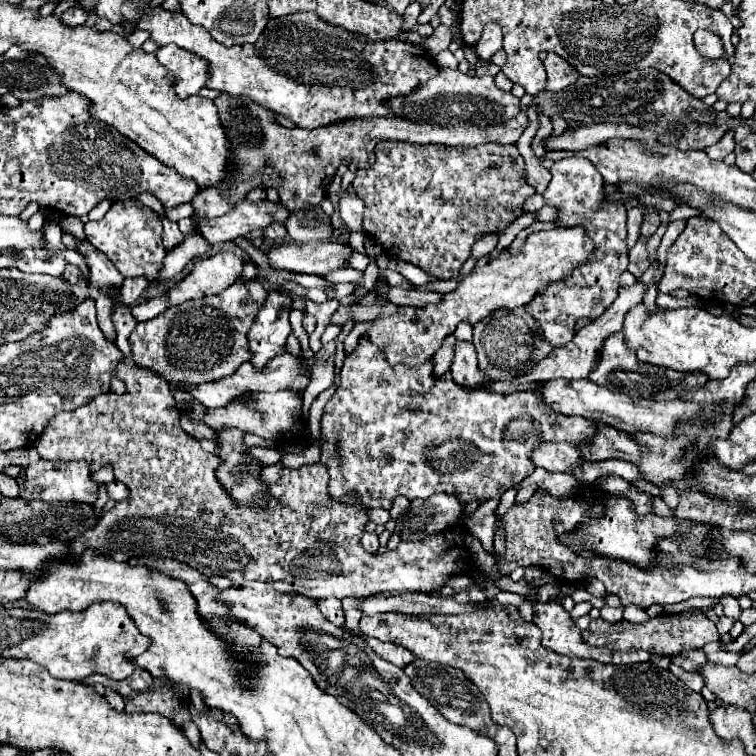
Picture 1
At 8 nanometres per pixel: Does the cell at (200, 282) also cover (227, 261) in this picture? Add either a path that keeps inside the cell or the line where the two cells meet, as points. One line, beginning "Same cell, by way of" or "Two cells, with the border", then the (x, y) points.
Same cell, by way of (223, 270)

